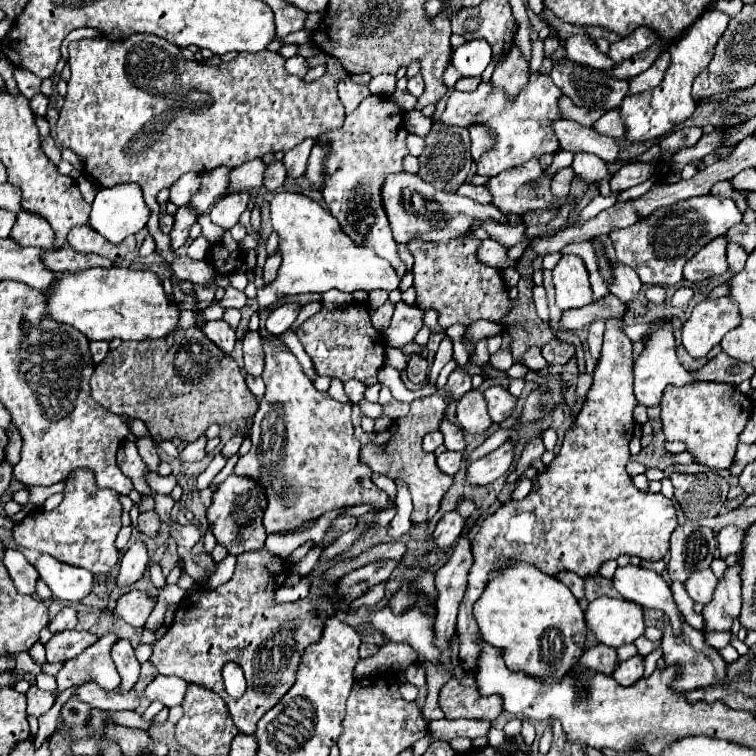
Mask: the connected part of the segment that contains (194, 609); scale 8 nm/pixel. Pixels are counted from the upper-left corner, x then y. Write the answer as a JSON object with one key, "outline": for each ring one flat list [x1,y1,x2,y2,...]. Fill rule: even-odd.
{"outline":[[264,548,258,552,240,554,230,582,218,586,216,590,202,588,196,594,184,596,184,600,180,602,180,606,174,614,172,626,168,628,164,638,160,638,154,644,154,652,150,656,150,662,158,668,160,674,174,675,186,682,200,682,200,684,208,686,210,690,218,692,220,698,226,702,236,728,242,734,254,734,258,720,292,688,294,674,300,664,300,654,304,652,304,648,308,644,312,644,312,640,316,642,322,634,324,624,316,618,316,614,324,616,324,614,334,614,334,610,336,610,336,602,330,600,328,594,324,594,324,592,312,592,304,600,298,600,292,604,274,604,274,592,276,592,276,588,280,588,284,584,286,576,288,576,288,570,286,570,284,558,270,556],[230,660,236,660,242,666,246,682,248,682,244,696,238,700,234,700,226,694,222,676,220,676,222,666]]}

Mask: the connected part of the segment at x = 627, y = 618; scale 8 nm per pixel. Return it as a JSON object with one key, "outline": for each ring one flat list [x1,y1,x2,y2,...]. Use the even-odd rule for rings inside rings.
{"outline":[[596,598,588,604,584,618,594,638,612,648,632,644,644,634,642,608,636,602,624,598]]}

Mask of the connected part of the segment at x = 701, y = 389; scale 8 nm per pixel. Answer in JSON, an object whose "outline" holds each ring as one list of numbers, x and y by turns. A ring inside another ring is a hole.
{"outline":[[692,382,686,386,674,386,670,384,664,390,664,398,662,398,662,424,664,424,664,436,668,442,674,440,682,440,688,446,688,452,692,452,696,456,696,462,706,464,710,468,716,470,728,470,732,460,734,460,734,452,738,446,738,434,744,430,744,426,748,424,750,416,752,416,752,400,738,392,736,386,732,384,724,384,724,382]]}

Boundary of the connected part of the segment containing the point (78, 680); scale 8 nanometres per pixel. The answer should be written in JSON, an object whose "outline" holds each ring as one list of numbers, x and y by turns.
{"outline":[[106,634,98,638,96,644,86,648,80,656,66,660,56,674,59,693,84,682,96,682,104,690,116,690,120,686,120,676,110,658,110,648,118,640,116,634]]}

